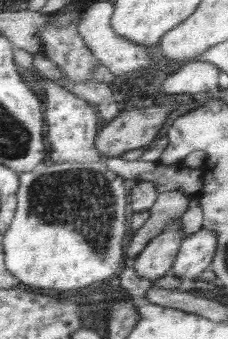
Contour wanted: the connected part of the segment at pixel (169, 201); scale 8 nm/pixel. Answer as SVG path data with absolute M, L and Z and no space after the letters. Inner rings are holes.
M162 192L151 209L148 220L133 233L129 241L128 258L130 262L144 250L150 240L158 236L172 220L178 220L190 206L191 197L184 192Z

